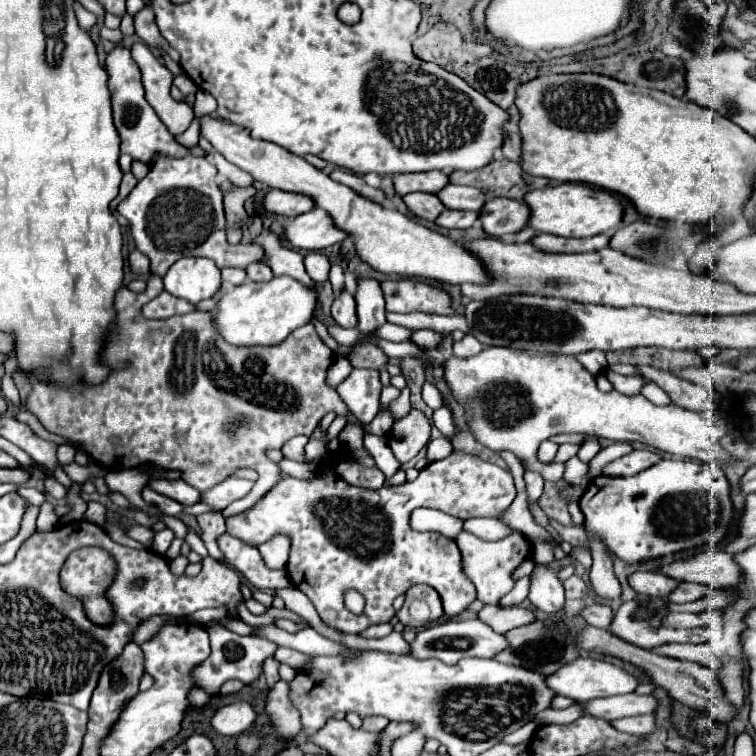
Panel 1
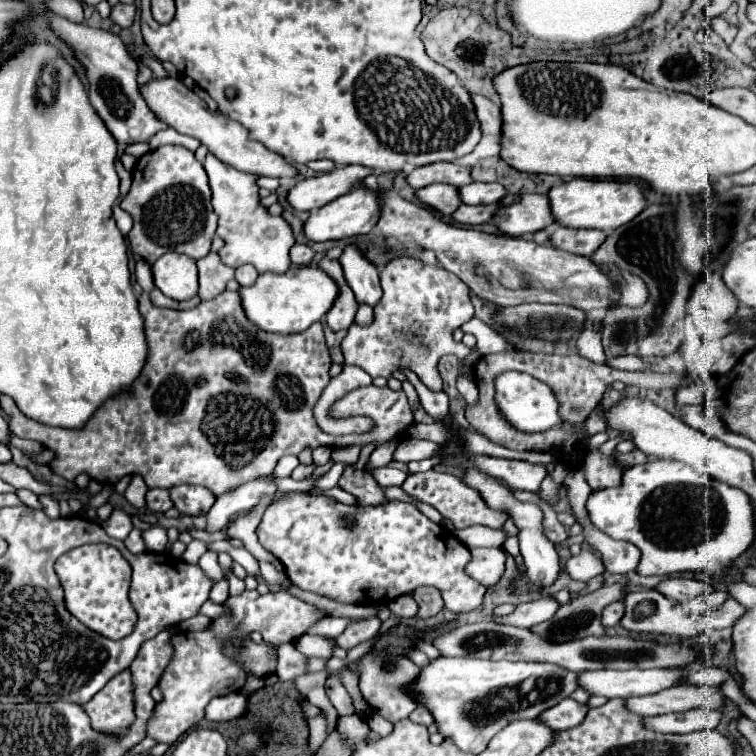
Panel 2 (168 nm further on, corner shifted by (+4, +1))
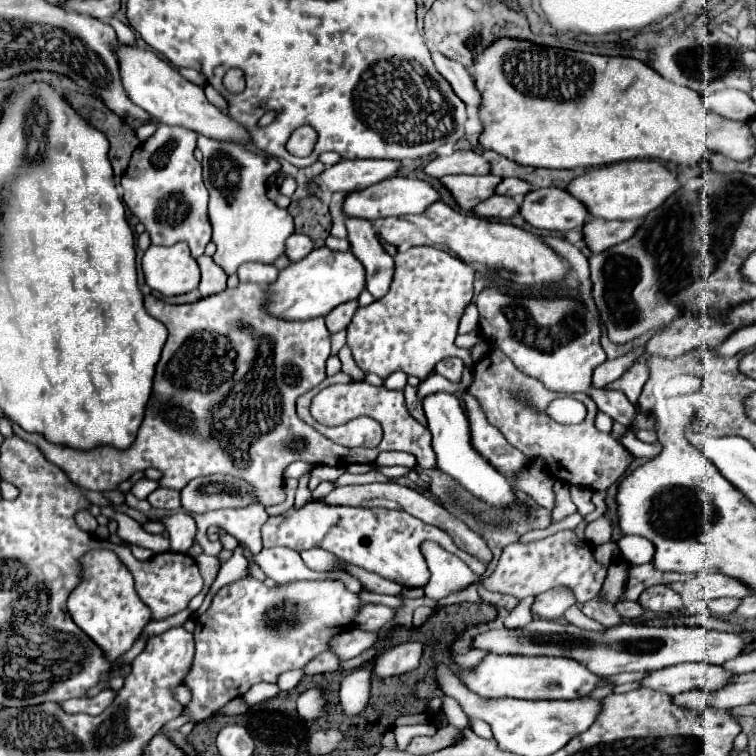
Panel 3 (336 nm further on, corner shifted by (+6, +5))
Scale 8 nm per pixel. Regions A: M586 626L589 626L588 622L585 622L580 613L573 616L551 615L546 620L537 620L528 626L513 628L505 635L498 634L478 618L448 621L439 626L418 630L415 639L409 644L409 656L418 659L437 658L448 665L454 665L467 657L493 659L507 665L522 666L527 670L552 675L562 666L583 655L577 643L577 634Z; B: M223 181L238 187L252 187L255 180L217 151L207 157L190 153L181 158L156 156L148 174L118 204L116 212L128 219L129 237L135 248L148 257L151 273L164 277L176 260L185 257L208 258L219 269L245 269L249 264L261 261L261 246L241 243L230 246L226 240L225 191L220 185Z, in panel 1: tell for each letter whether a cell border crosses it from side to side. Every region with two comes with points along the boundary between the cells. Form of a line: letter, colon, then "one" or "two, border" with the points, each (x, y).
A: two, border (505, 635), (509, 646), (492, 658)
B: two, border (208, 156), (209, 161), (216, 169), (216, 176), (219, 182)

